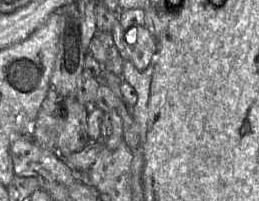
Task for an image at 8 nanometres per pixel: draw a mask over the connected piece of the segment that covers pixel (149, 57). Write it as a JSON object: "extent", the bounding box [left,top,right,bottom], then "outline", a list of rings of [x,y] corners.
{"extent":[125,25,157,71],"outline":[[[145,25],[127,30],[125,41],[128,45],[130,61],[139,71],[145,70],[154,63],[157,53],[157,40]]]}

